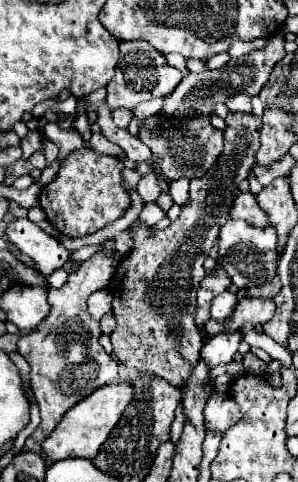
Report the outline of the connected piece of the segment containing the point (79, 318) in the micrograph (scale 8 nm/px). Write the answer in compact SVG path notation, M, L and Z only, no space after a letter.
M108 240L102 244L104 250L94 254L90 260L84 262L84 268L80 268L80 272L72 272L68 276L68 282L64 284L64 288L56 290L50 288L48 292L48 302L52 304L50 314L40 322L40 326L28 334L24 334L18 340L18 352L26 358L26 362L30 364L32 372L30 372L30 380L32 380L32 392L34 398L40 406L40 432L38 432L38 440L36 436L28 438L24 444L24 450L30 452L40 452L40 438L50 434L56 424L62 420L64 412L70 410L74 404L78 404L80 400L84 400L86 396L90 396L94 390L112 384L118 376L118 364L116 360L106 354L106 350L100 346L100 322L94 320L88 314L86 308L86 300L92 292L104 288L112 274L114 274L114 240Z

